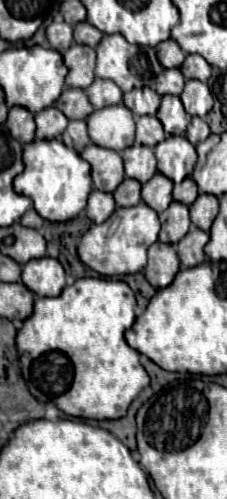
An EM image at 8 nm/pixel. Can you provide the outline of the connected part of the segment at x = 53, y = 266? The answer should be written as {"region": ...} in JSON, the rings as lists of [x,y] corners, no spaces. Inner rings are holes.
{"region":[[[37,258],[23,266],[23,284],[35,296],[57,296],[65,286],[63,266],[55,258]]]}

